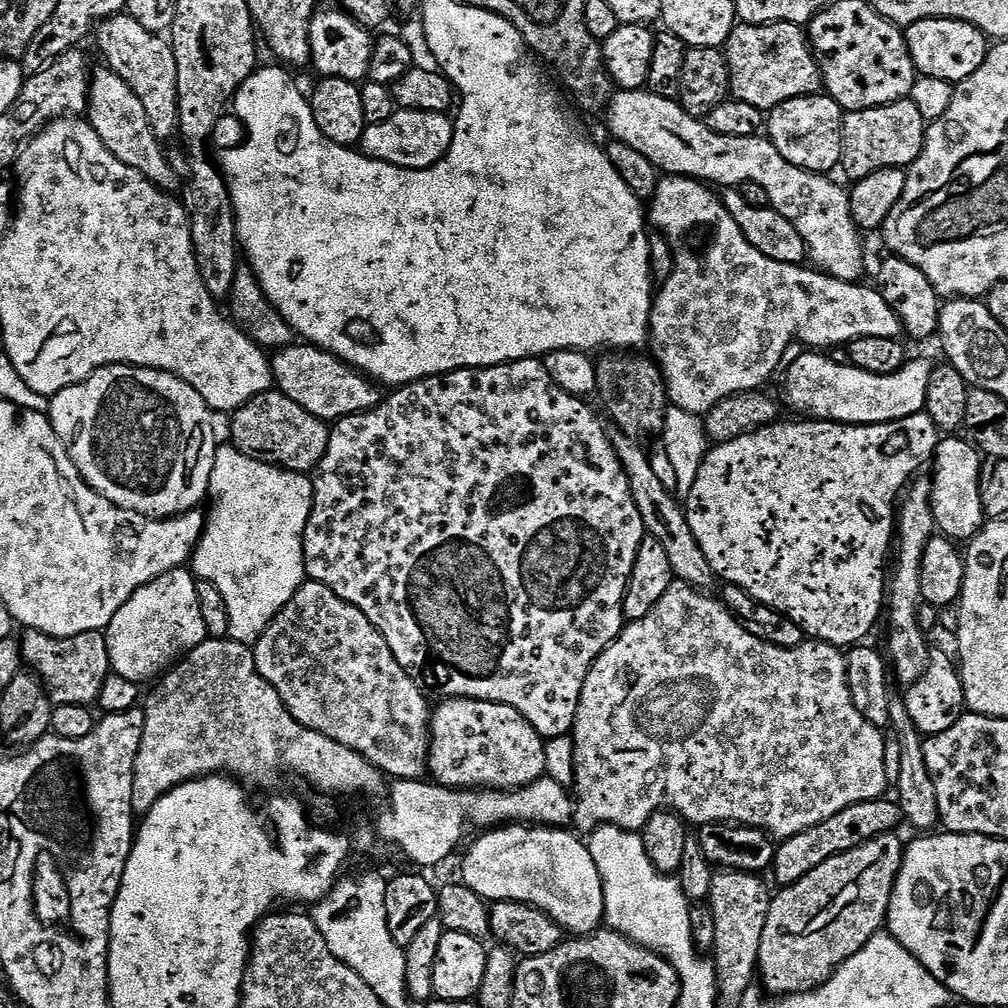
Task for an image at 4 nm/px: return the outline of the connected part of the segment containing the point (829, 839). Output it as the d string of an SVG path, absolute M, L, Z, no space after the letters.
M888 799L867 800L854 806L846 806L846 810L838 810L834 818L826 818L826 822L818 822L818 826L810 826L794 834L789 840L779 841L776 856L772 860L770 876L777 880L780 888L789 888L791 884L810 874L810 870L822 866L822 862L846 850L854 850L859 844L873 840L876 836L896 832L899 824L902 824L900 805L895 799Z

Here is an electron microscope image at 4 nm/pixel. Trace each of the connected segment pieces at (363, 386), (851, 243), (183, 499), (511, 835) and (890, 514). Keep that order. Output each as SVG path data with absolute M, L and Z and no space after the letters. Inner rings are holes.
M293 342L271 353L275 391L290 402L298 402L306 414L325 422L335 422L359 412L369 412L382 399L382 392L364 373L352 368L342 358L307 342ZM380 391L380 392L379 392Z
M647 90L617 91L608 102L607 116L611 139L650 158L661 173L689 176L712 186L721 184L724 190L741 184L762 186L769 205L802 234L807 259L813 260L811 263L819 271L851 284L861 279L864 272L862 233L850 214L846 188L835 184L831 175L807 172L786 162L772 141L763 135L726 138L726 134L714 134L703 119L686 112L679 100L658 98L658 94Z
M111 364L109 368L99 368L94 374L90 374L90 378L62 390L58 395L51 397L50 401L51 404L46 415L54 426L54 434L58 434L62 446L66 446L66 454L70 454L78 474L82 474L85 482L98 494L105 496L111 504L149 518L167 518L199 509L203 500L205 503L218 447L216 428L212 425L214 416L208 403L202 398L202 394L198 394L198 390L194 390L194 386L182 382L182 378L169 372L159 372L157 368L135 368L133 364Z
M506 824L497 826L491 830L485 831L472 844L472 849L464 856L464 876L462 882L470 890L474 890L474 894L478 894L483 900L495 902L498 900L513 900L519 904L529 904L538 910L542 910L550 918L554 918L554 922L558 922L558 926L563 928L568 934L587 934L597 931L604 924L604 899L602 898L602 878L598 874L598 866L594 866L594 858L590 858L590 850L587 843L583 839L579 840L574 833L568 832L567 827L550 828L547 826L533 826L530 824Z
M919 412L918 414L910 414L910 418L902 418L894 422L886 422L885 424L836 424L833 420L810 420L807 418L792 418L789 424L777 422L774 424L767 424L765 428L759 428L757 432L751 433L747 436L739 436L725 444L715 445L707 453L704 461L701 464L701 469L694 481L693 490L690 491L690 496L686 501L686 515L688 517L688 525L690 530L694 530L694 538L698 538L698 546L702 546L702 554L706 554L706 562L710 562L710 566L715 570L717 577L724 584L733 584L742 590L746 590L746 594L753 596L760 604L770 606L776 612L781 612L786 618L790 618L798 626L802 626L805 637L813 640L820 640L824 644L835 644L837 646L856 646L868 636L868 631L876 624L876 619L881 619L882 613L886 608L886 566L884 570L884 559L888 556L888 547L890 549L894 544L894 525L897 523L898 515L898 501L901 499L902 493L905 491L906 485L910 478L915 477L920 471L920 464L927 465L929 461L935 457L936 447L940 445L942 433L939 428L934 426L934 418L930 418L927 412Z

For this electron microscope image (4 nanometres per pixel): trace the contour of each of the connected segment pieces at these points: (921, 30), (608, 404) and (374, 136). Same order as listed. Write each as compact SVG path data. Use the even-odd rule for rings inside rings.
M926 18L922 22L914 22L903 29L904 41L908 44L910 58L914 62L917 73L920 76L929 76L930 78L942 79L952 85L961 84L982 62L986 62L988 50L990 47L989 37L985 36L982 30L978 30L970 22L961 20L947 20L946 18Z
M608 352L597 359L595 370L595 395L616 422L615 427L633 438L641 438L648 431L661 433L670 407L659 365L653 359L640 355Z
M397 110L386 122L370 124L365 128L359 151L365 156L390 162L399 168L433 168L447 156L452 145L453 121L443 112L419 112Z

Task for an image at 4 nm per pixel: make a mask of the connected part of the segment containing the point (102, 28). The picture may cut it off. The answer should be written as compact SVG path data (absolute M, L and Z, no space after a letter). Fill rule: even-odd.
M121 14L100 21L94 32L94 41L105 56L107 67L116 72L138 94L138 102L146 110L146 118L154 130L156 139L168 142L178 132L180 111L176 105L178 90L178 62L174 58L171 43L163 35L153 34L133 16Z

